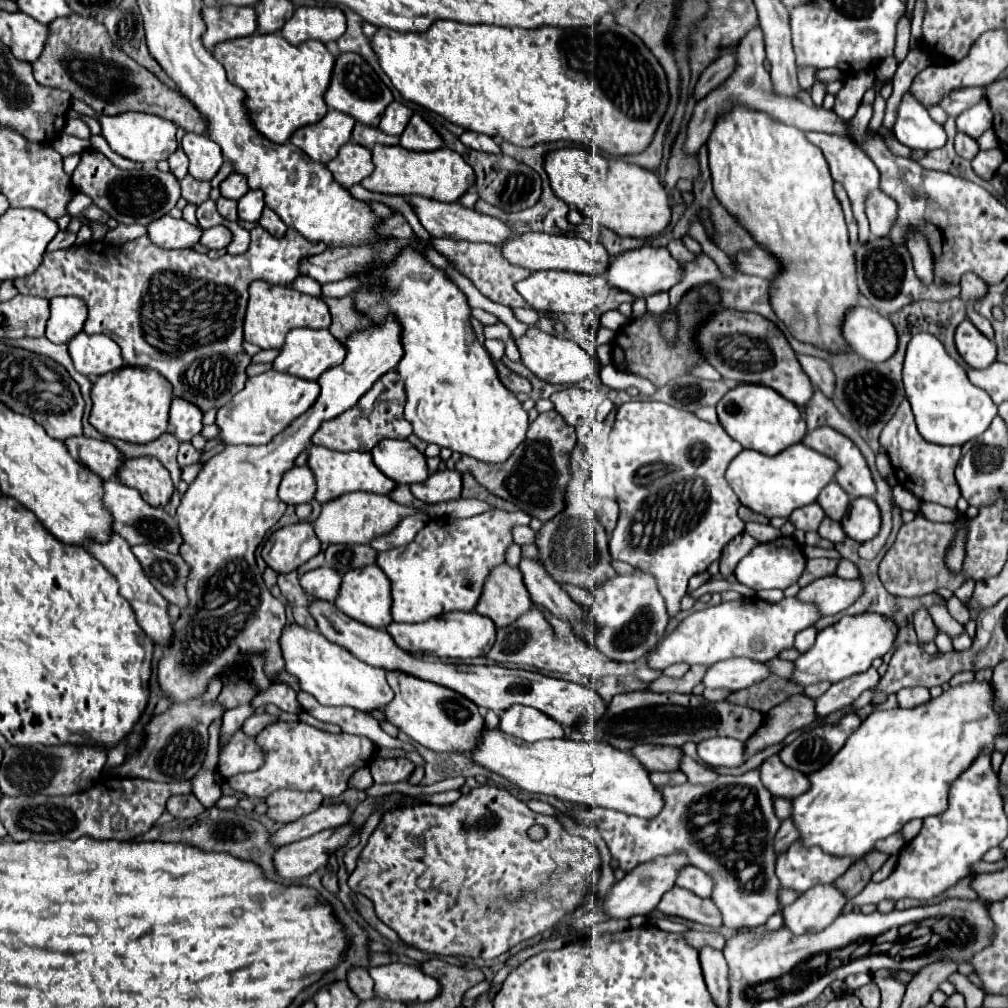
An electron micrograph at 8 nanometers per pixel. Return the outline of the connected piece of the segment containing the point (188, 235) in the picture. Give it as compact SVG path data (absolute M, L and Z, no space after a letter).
M162 216L148 226L148 236L160 248L192 248L202 238L202 228L186 222Z

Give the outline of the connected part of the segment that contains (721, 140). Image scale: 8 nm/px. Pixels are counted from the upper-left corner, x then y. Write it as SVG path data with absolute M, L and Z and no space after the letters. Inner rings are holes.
M744 104L734 106L716 120L706 146L716 198L746 230L750 230L754 240L784 260L780 280L772 282L772 306L776 308L776 314L788 324L788 330L798 340L812 342L830 352L832 348L846 350L848 346L840 336L840 324L844 320L844 312L858 304L854 250L850 248L844 214L838 198L834 196L830 168L828 162L824 162L820 148L810 144L802 130L786 126L766 112L750 110Z

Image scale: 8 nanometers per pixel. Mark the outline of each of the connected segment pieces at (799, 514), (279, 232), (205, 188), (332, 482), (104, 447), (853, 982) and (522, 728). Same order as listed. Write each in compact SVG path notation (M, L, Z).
M808 504L808 506L802 506L798 510L794 510L790 514L790 522L798 528L798 530L804 530L804 532L816 532L820 522L826 518L824 510L820 508L820 504Z
M264 208L262 212L262 218L258 220L258 224L262 228L266 228L274 238L282 238L286 234L286 224L280 220L280 216L276 216L276 212L272 212L270 208Z
M188 174L180 184L182 184L182 198L184 198L186 202L202 204L204 200L208 200L208 194L210 194L210 182L194 180L194 178Z
M312 446L308 466L314 472L316 484L318 484L316 500L322 504L336 500L344 494L358 492L358 490L366 490L366 492L374 492L374 494L390 494L392 488L396 488L396 482L390 480L388 476L384 476L376 468L376 464L370 458L370 452L334 452L334 450L326 450L322 446Z
M80 436L80 438L70 438L64 444L76 462L90 468L102 480L116 476L116 472L124 462L124 454L112 442L106 440Z
M855 974L850 975L845 979L846 986L856 990L866 984L869 984L872 981L872 976L870 974Z
M514 704L508 710L500 714L500 726L502 732L510 736L518 736L526 742L536 742L544 738L562 738L564 728L550 720L550 716L544 716L536 712L536 708L528 708L522 704Z

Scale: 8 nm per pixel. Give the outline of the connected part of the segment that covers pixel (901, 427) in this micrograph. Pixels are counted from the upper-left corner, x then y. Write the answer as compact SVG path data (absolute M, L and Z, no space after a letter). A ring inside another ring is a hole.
M908 400L900 404L896 414L884 426L880 434L880 444L886 448L890 456L898 482L904 488L908 488L916 498L920 498L922 502L934 502L940 506L950 506L950 508L956 506L956 500L960 498L960 490L954 480L954 468L960 460L960 446L938 446L938 444L926 442L916 430Z

